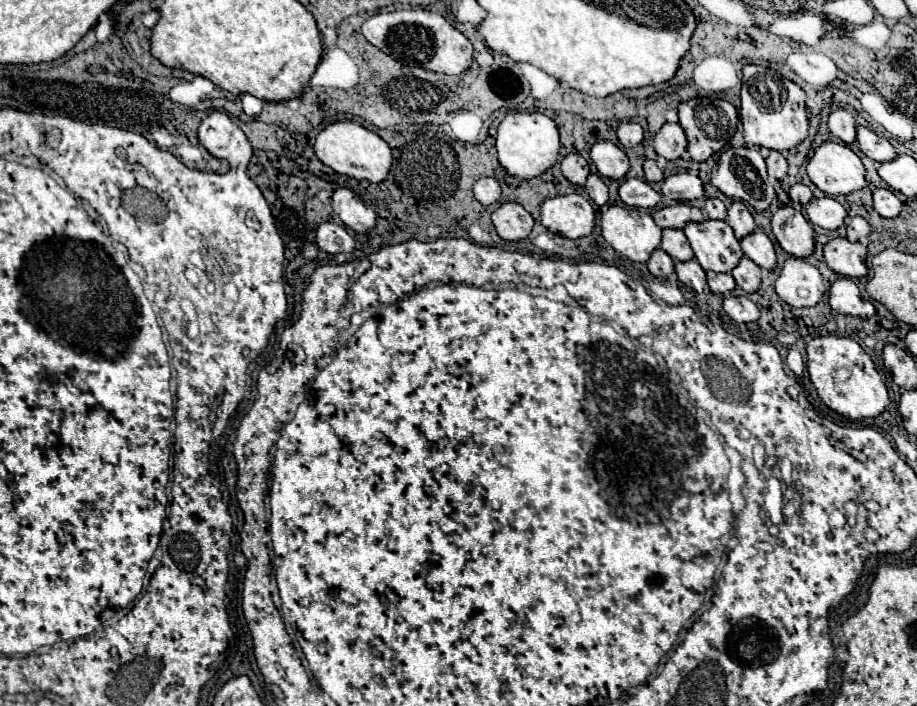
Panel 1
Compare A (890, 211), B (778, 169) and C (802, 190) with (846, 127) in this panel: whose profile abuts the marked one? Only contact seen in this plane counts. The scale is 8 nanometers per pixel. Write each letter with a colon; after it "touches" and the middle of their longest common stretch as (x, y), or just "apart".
A: apart
B: apart
C: apart

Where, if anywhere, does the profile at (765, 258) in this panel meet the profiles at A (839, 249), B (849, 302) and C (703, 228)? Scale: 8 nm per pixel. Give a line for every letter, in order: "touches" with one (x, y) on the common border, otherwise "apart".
A: apart
B: apart
C: touches (741, 248)

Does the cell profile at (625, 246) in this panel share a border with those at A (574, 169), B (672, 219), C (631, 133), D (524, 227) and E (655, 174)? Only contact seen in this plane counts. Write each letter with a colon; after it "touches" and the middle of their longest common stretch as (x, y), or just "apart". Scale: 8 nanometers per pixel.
A: apart
B: touches (655, 221)
C: apart
D: apart
E: apart

